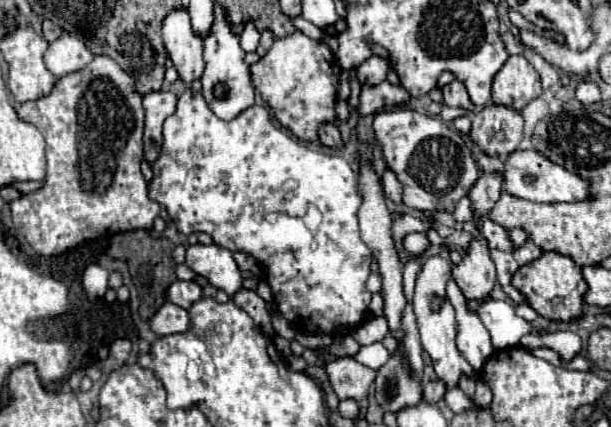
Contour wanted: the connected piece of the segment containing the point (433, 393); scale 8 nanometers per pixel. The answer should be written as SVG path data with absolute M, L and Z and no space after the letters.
M440 380L424 384L424 398L426 398L426 402L430 402L430 404L436 404L436 402L444 396L444 392L446 392L446 386L444 386Z

